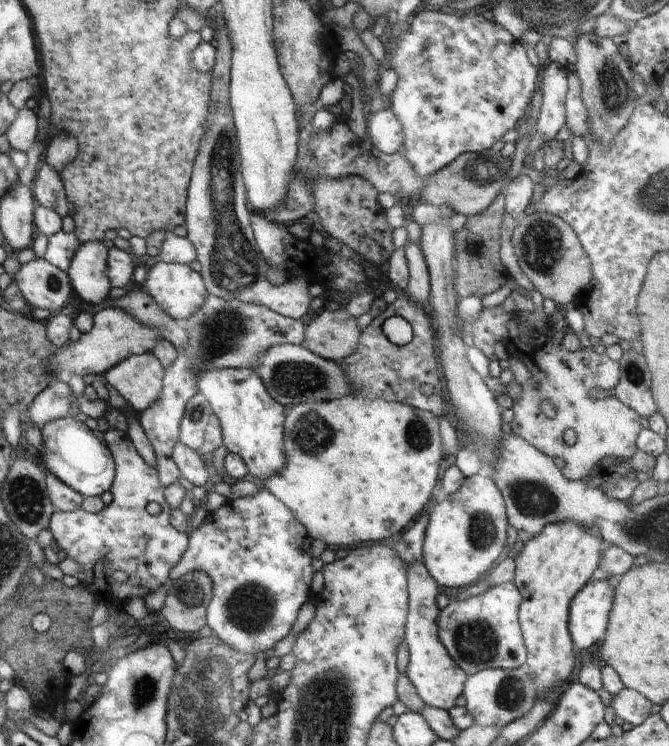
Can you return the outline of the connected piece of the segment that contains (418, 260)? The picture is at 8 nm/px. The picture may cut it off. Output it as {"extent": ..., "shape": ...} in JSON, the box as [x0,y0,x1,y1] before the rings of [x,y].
{"extent":[405,243,429,304],"shape":[[[406,243],[405,257],[409,266],[409,280],[406,294],[412,296],[416,302],[424,304],[429,301],[429,270],[424,254],[419,244]]]}

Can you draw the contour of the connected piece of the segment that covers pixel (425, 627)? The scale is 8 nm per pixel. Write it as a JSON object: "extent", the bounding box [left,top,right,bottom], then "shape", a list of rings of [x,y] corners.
{"extent":[406,564,469,710],"shape":[[[422,564],[410,568],[409,578],[409,619],[406,620],[406,643],[409,650],[409,662],[406,673],[417,690],[417,700],[424,704],[445,710],[456,707],[456,702],[464,694],[465,683],[469,675],[452,660],[448,649],[440,638],[441,610],[436,604],[438,584],[428,569]]]}

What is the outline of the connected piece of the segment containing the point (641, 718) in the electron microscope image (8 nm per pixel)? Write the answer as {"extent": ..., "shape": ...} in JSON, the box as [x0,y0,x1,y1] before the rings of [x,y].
{"extent":[612,687,653,726],"shape":[[[626,687],[616,696],[612,696],[612,708],[616,716],[620,716],[624,722],[629,722],[632,726],[642,724],[649,718],[652,705],[653,702],[642,696],[642,693]]]}

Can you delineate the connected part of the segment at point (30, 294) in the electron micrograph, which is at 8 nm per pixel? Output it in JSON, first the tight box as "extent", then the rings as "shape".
{"extent":[16,259,77,314],"shape":[[[48,259],[23,264],[16,280],[32,306],[46,308],[52,314],[58,314],[77,293],[70,273]]]}

